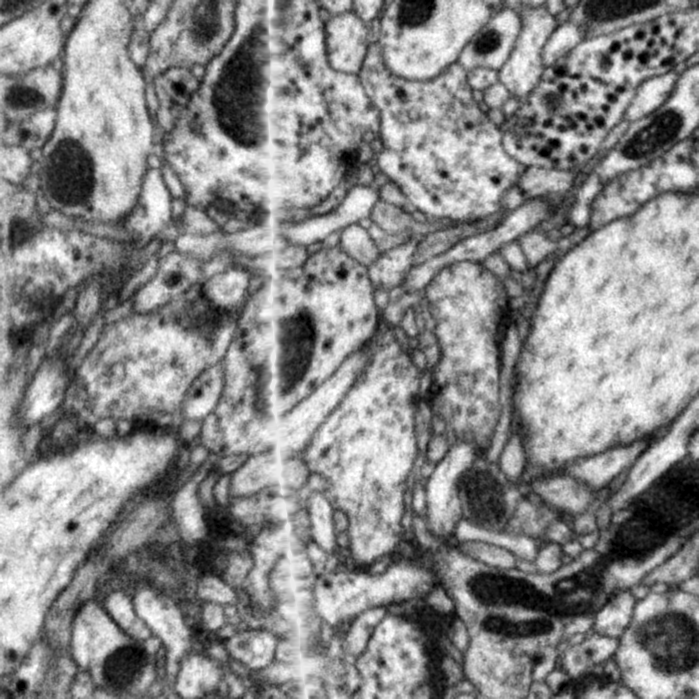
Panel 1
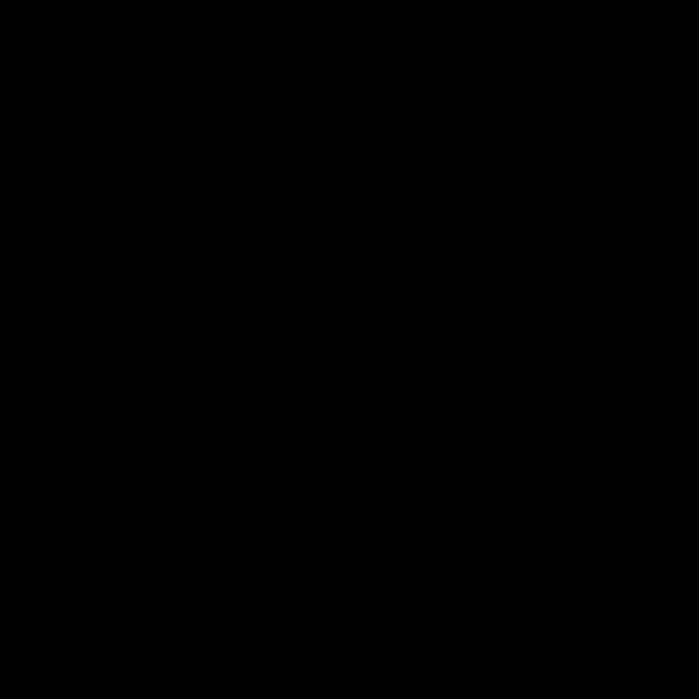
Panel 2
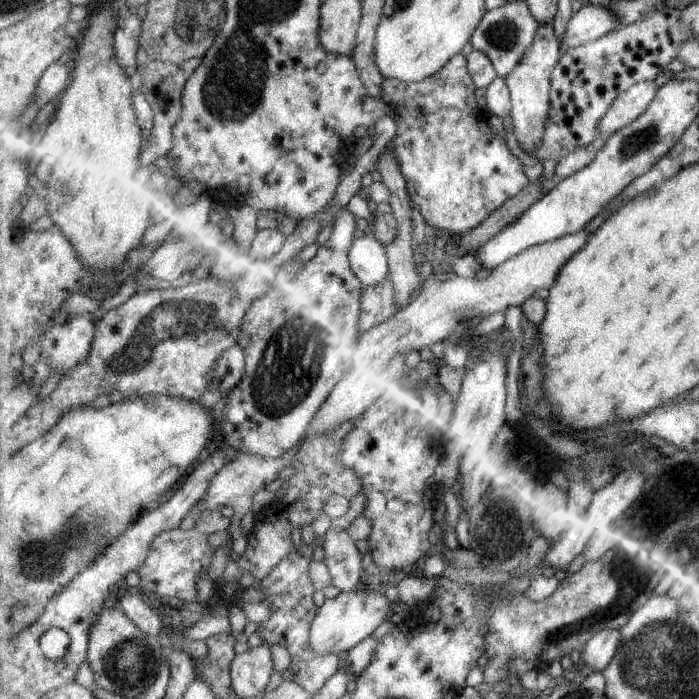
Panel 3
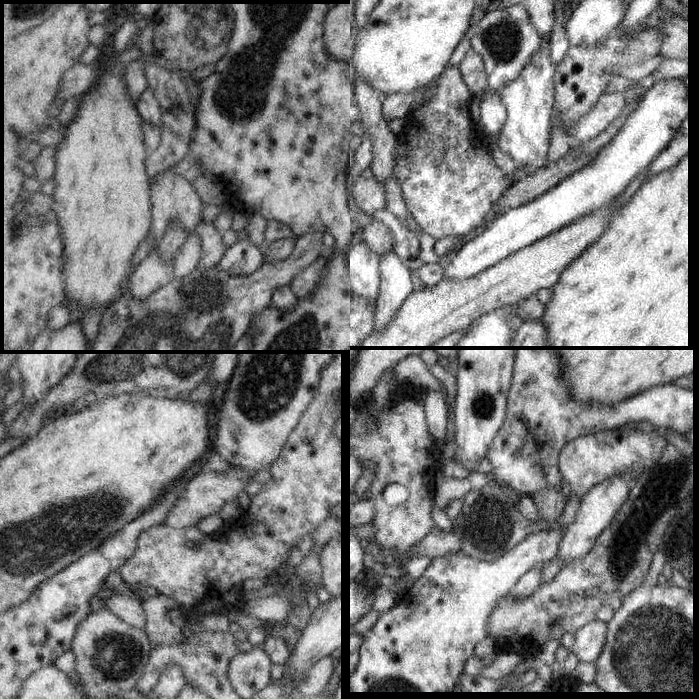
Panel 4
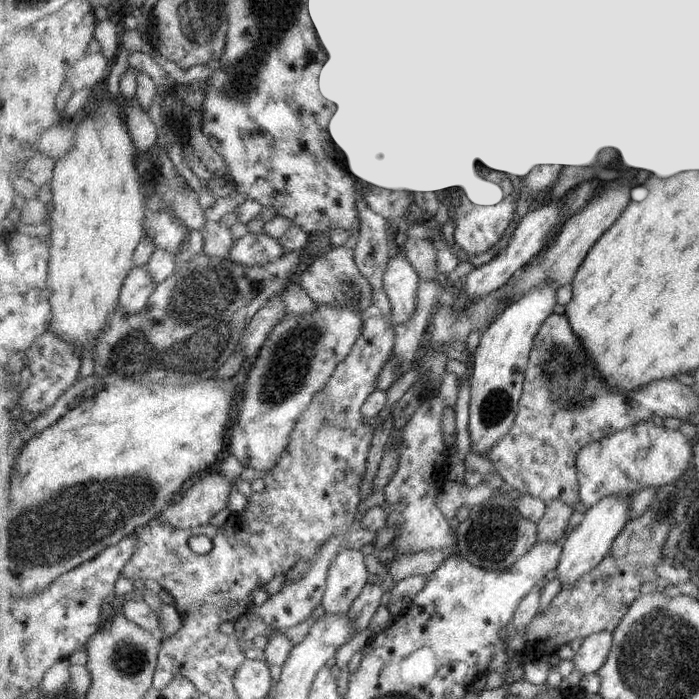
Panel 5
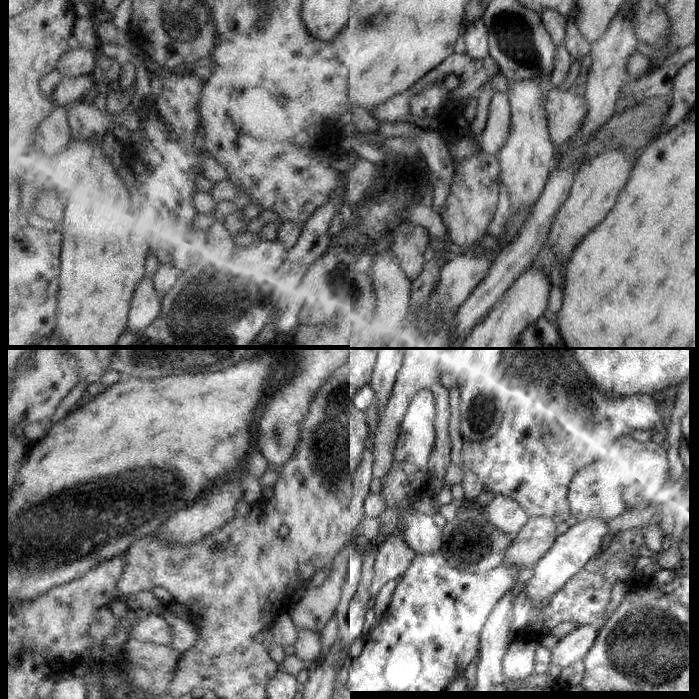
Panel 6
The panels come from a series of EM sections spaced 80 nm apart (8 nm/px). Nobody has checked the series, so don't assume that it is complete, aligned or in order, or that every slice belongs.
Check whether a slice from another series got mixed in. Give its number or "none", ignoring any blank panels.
none

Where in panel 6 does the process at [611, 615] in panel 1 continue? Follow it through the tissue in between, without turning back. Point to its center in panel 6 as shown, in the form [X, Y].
[576, 646]

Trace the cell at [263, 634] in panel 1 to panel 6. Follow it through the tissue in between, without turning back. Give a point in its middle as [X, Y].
[284, 688]

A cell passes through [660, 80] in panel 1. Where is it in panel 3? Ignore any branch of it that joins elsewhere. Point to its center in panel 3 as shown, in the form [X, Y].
[636, 101]

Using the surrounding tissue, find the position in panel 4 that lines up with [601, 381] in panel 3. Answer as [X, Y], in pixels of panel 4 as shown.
[598, 373]

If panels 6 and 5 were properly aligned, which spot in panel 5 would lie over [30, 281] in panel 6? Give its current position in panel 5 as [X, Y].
[15, 287]

